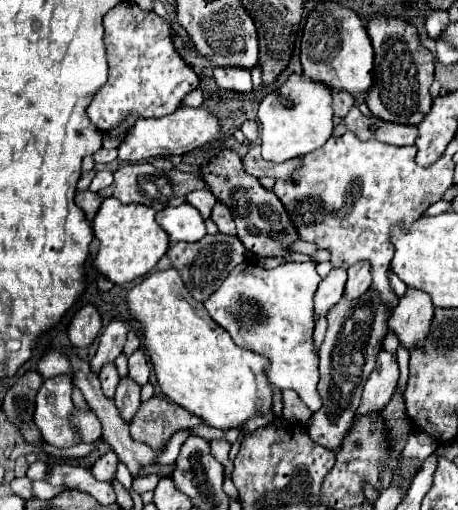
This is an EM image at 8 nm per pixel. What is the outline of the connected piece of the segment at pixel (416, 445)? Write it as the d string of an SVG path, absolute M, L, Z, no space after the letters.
M411 433L409 441L403 449L401 459L403 461L423 461L427 459L427 455L431 455L435 451L435 441L429 435L423 433Z

